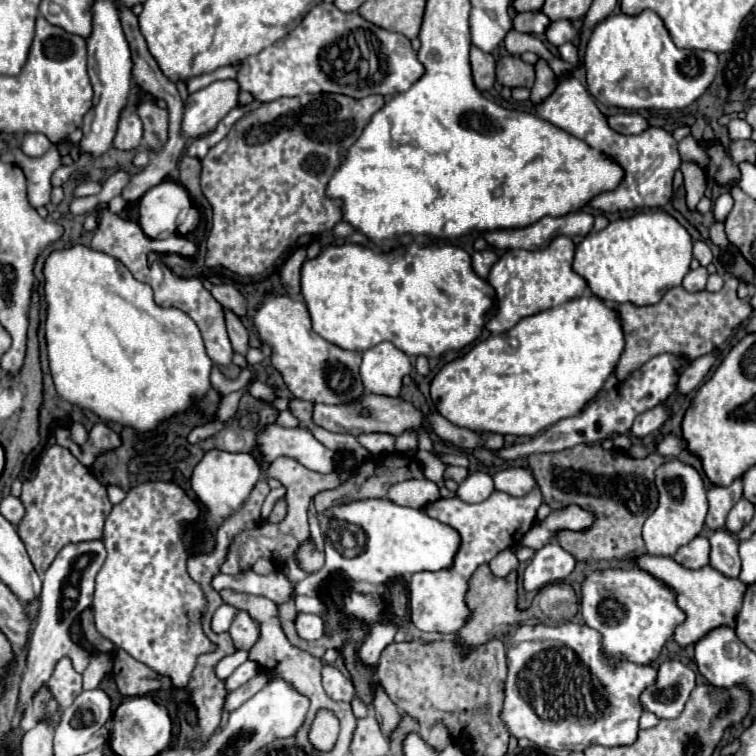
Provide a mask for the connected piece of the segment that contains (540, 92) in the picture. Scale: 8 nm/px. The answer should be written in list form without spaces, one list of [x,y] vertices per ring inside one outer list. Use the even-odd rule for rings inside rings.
[[[540,59],[536,63],[536,83],[532,87],[532,97],[530,97],[532,103],[544,101],[554,91],[554,85],[556,85],[554,71],[548,67],[548,63],[544,59]]]

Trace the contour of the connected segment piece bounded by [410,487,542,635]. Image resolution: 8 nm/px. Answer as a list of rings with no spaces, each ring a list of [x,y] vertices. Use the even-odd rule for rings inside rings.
[[[534,487],[524,497],[512,497],[508,493],[494,491],[486,501],[476,503],[476,505],[464,503],[458,497],[438,499],[434,503],[428,503],[424,507],[424,511],[430,517],[436,517],[438,521],[454,527],[462,537],[462,545],[454,557],[452,569],[444,569],[438,573],[412,575],[412,579],[410,579],[410,617],[412,617],[412,623],[420,631],[438,631],[438,633],[446,633],[446,635],[456,633],[468,617],[468,607],[464,603],[464,595],[468,589],[470,575],[476,571],[476,567],[480,567],[482,563],[496,557],[502,549],[516,545],[524,537],[524,533],[532,527],[540,505],[542,505],[540,487]]]

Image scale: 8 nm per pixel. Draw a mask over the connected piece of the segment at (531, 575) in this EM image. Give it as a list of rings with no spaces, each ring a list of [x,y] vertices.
[[[548,543],[542,549],[536,551],[534,559],[524,571],[524,589],[526,591],[538,591],[548,583],[562,581],[572,573],[576,567],[574,557],[564,551],[558,543]]]

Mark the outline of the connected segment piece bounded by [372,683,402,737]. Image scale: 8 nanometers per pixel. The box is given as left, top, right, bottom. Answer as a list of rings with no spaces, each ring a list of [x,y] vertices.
[[[374,683],[374,703],[372,703],[372,707],[374,707],[374,715],[380,723],[382,733],[386,737],[390,737],[390,733],[398,727],[402,713],[398,711],[398,707],[390,701],[386,691],[378,683]]]

